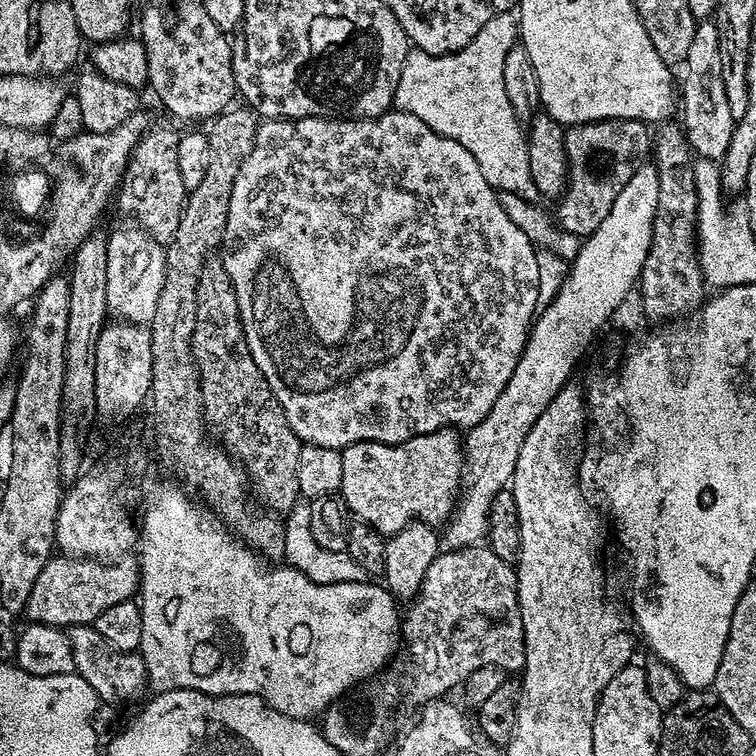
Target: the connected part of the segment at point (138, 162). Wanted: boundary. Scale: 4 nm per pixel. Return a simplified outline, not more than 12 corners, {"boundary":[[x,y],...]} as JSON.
{"boundary":[[160,124],[136,142],[135,223],[167,242],[190,189],[178,166],[181,133]]}

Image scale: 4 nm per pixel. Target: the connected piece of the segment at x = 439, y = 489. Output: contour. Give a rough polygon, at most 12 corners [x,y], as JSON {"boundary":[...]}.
{"boundary":[[461,433],[342,451],[339,494],[385,538],[456,511]]}

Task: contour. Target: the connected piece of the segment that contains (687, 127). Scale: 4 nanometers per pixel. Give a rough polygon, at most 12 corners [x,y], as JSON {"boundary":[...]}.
{"boundary":[[715,19],[701,20],[682,65],[688,146],[723,161],[736,129]]}

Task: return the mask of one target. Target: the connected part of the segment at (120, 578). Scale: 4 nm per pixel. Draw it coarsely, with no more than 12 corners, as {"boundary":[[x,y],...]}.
{"boundary":[[53,555],[24,614],[67,629],[137,595],[131,555]]}

